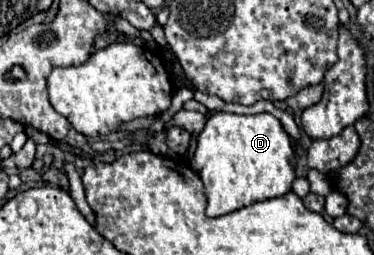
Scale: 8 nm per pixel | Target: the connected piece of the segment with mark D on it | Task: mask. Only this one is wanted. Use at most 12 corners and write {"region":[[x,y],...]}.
{"region":[[214,112],[192,166],[206,216],[290,192],[272,114]]}

